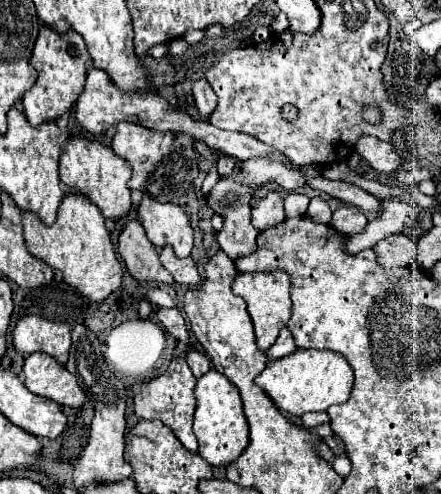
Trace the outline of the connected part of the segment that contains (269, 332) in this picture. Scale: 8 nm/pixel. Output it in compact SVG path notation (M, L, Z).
M271 270L267 274L239 274L233 282L233 292L243 296L247 300L247 310L251 314L251 320L255 324L255 336L259 350L267 352L277 336L279 330L289 322L291 318L291 276L283 270Z

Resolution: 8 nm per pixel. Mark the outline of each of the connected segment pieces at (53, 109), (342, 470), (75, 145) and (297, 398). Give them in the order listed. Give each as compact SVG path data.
M45 24L39 30L29 62L37 70L37 80L35 80L35 86L23 96L23 112L27 120L33 126L37 126L41 122L63 116L67 110L75 106L79 94L83 92L91 56L81 34L75 34L75 30L73 32L67 30L67 34L61 36L57 34L57 30L51 30L51 26Z
M337 454L335 462L333 462L333 470L335 470L337 474L341 474L343 478L345 478L347 474L351 474L351 462L349 462L347 454Z
M69 134L67 144L61 150L59 176L63 186L69 192L83 192L95 202L105 218L119 220L131 210L131 190L127 186L131 178L131 164L125 158L119 158L107 144L89 140L85 134Z
M295 350L289 356L271 360L267 368L255 378L255 382L271 396L281 412L303 416L305 412L327 410L333 404L349 400L355 376L347 358L329 350Z

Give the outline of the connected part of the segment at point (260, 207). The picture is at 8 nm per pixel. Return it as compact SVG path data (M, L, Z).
M271 190L257 206L251 210L251 222L257 230L271 228L285 220L285 208L283 208L283 196L277 190Z

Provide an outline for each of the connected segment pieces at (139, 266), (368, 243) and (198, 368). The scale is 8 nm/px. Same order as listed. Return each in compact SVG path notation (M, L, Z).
M129 220L123 226L119 234L117 252L123 258L129 274L137 278L139 282L147 282L147 280L167 282L167 284L173 282L171 274L167 274L167 270L159 262L159 252L147 240L145 230L139 220Z
M383 200L379 214L373 222L367 224L367 228L359 234L349 236L347 250L351 254L357 254L359 250L373 248L379 240L403 232L405 226L415 226L417 224L417 206L405 204L405 202L393 202L393 200Z
M189 350L189 354L187 354L187 364L189 364L191 372L195 374L195 378L199 378L199 376L205 374L205 372L209 372L209 368L211 368L209 358L207 358L203 352L197 352L197 350Z

